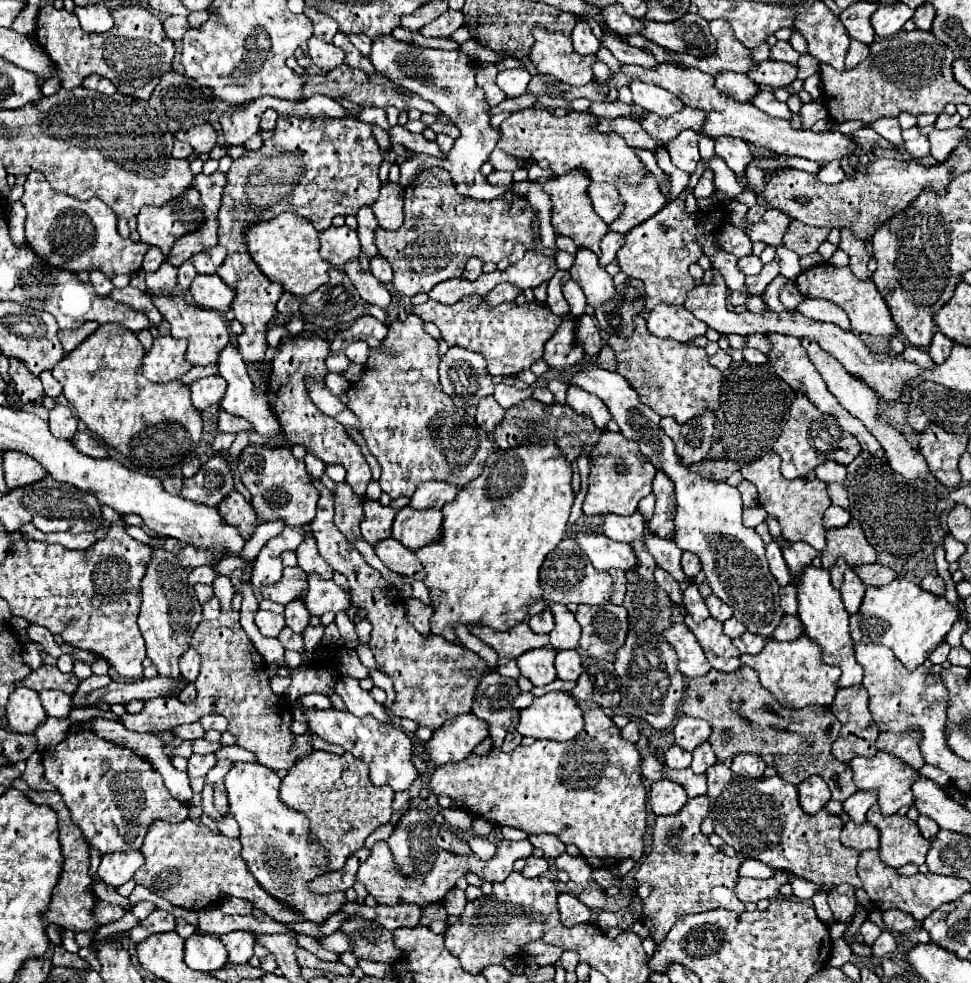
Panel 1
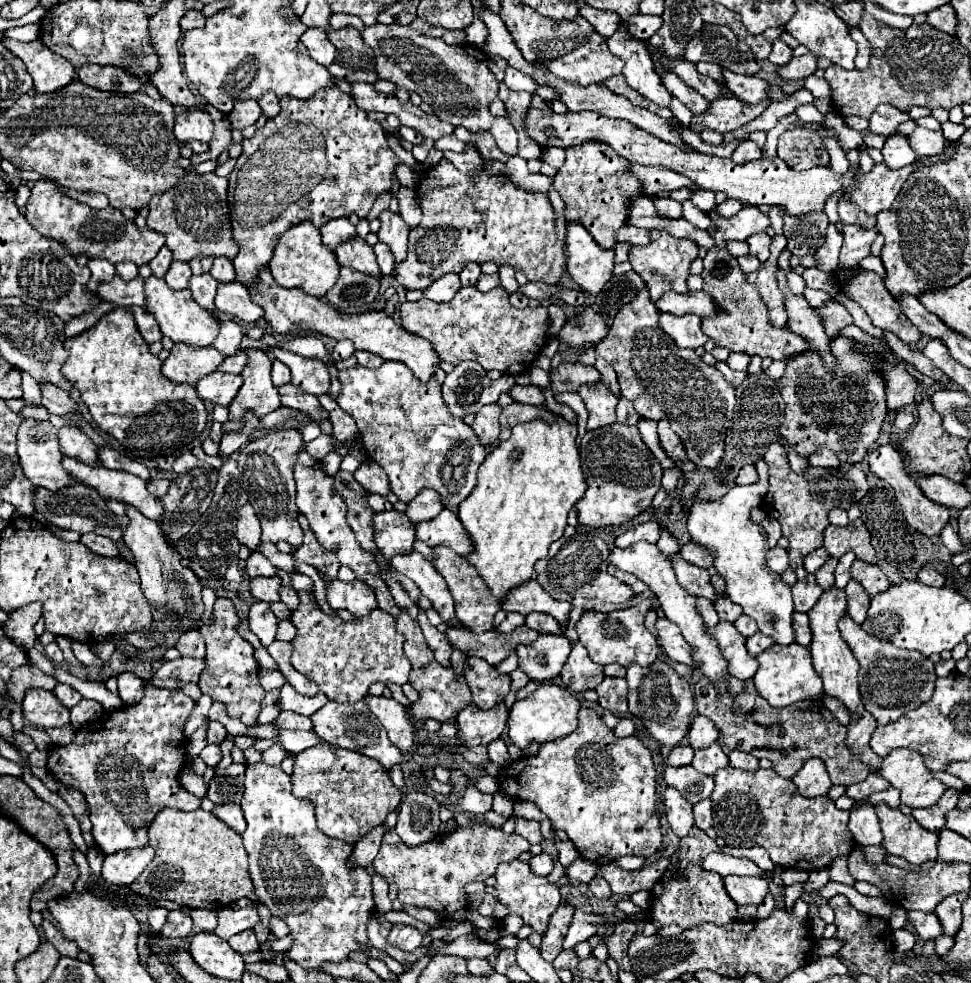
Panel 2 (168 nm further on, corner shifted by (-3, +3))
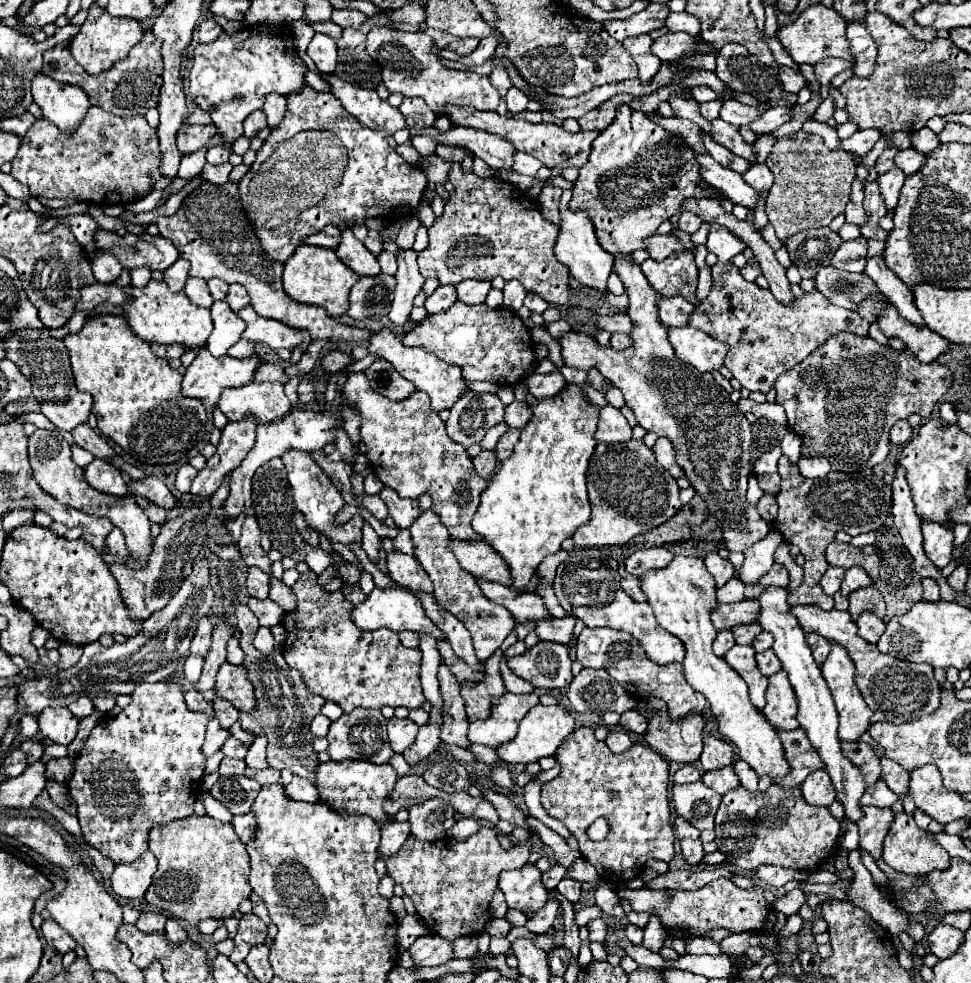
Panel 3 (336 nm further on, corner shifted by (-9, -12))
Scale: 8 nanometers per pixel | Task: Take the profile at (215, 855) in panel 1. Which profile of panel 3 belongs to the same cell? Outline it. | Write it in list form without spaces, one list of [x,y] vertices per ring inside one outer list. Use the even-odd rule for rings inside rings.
[[[209,815],[185,817],[173,823],[155,827],[149,835],[149,851],[157,857],[159,869],[153,875],[153,883],[145,893],[145,901],[159,907],[171,917],[177,917],[189,925],[197,925],[203,919],[227,919],[239,911],[239,903],[251,895],[249,885],[249,855],[245,845],[233,831],[231,823],[219,823]]]

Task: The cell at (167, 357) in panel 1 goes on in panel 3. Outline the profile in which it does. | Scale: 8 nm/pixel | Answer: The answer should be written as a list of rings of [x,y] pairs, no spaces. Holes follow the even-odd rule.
[[[199,351],[195,361],[187,367],[183,375],[185,397],[195,397],[205,403],[215,405],[225,387],[247,385],[253,377],[253,371],[259,367],[259,361],[253,359],[217,359],[209,351]]]

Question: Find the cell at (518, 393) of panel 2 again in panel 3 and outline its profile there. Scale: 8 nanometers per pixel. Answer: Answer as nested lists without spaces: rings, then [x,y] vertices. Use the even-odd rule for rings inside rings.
[[[513,401],[511,405],[507,405],[505,409],[505,423],[509,427],[519,427],[523,429],[533,417],[533,411],[527,403],[521,403],[521,401]]]

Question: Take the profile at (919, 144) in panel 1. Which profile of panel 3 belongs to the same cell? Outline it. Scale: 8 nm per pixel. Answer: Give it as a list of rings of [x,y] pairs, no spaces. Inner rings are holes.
[[[897,167],[889,169],[885,175],[879,175],[877,181],[879,181],[879,187],[881,187],[881,193],[885,197],[885,205],[887,209],[895,209],[897,205],[897,199],[899,199],[899,191],[903,187],[903,181],[905,181],[905,173]]]

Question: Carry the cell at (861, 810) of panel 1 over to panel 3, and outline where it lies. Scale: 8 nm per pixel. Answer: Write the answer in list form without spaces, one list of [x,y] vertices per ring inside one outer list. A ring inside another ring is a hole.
[[[881,779],[873,785],[865,789],[865,795],[861,797],[861,807],[865,805],[877,805],[877,807],[891,807],[895,801],[899,799],[897,793],[893,793]]]

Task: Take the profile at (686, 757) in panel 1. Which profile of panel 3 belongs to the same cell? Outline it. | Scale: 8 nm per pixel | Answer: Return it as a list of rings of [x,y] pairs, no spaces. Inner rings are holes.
[[[683,765],[675,775],[673,775],[673,783],[695,783],[701,779],[701,773],[695,765]]]

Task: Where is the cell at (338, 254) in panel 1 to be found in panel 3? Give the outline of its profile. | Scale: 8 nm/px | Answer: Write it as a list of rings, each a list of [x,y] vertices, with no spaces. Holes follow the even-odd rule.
[[[329,225],[329,227],[325,227],[321,233],[305,239],[305,243],[309,243],[309,245],[319,245],[319,247],[327,247],[327,249],[335,249],[335,247],[341,243],[341,231],[339,231],[339,227]]]

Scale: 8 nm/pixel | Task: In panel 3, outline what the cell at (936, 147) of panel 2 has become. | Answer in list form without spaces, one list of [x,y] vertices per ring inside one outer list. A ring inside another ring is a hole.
[[[909,147],[909,149],[903,149],[903,151],[899,151],[897,153],[897,157],[895,157],[895,165],[905,173],[905,175],[913,175],[913,173],[917,173],[923,165],[925,165],[925,155],[923,153],[919,153],[919,151],[915,151],[913,147]]]

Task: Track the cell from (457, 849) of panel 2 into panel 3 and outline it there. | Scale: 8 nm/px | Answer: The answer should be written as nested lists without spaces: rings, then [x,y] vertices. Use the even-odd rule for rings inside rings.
[[[481,827],[465,841],[441,839],[437,843],[417,843],[409,839],[385,863],[387,875],[411,897],[425,925],[437,935],[453,941],[463,935],[479,935],[485,929],[491,919],[489,901],[497,889],[499,873],[523,867],[529,855],[531,847],[527,843],[519,843],[505,851],[499,845],[499,833]]]

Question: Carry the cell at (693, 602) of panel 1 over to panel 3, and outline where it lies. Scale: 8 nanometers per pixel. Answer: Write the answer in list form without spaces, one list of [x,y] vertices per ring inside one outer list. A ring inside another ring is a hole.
[[[721,629],[715,637],[715,643],[713,643],[713,651],[717,655],[725,655],[725,651],[729,651],[729,647],[733,647],[735,641],[733,641],[733,631],[731,629]]]

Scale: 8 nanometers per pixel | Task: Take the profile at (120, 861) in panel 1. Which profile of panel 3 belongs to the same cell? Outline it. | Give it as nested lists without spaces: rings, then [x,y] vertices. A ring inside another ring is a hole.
[[[147,851],[141,859],[129,865],[117,865],[111,875],[111,889],[125,899],[141,899],[151,885],[151,877],[157,871],[157,859]]]

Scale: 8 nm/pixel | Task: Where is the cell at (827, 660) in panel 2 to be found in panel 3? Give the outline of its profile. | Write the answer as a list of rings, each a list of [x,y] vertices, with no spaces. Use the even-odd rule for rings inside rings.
[[[831,643],[831,653],[827,657],[827,661],[821,665],[821,673],[823,679],[829,685],[829,691],[833,695],[837,713],[839,713],[839,737],[843,741],[857,741],[869,727],[869,719],[871,719],[871,709],[867,707],[867,703],[861,699],[861,693],[857,691],[857,683],[855,683],[855,665],[849,659],[849,653],[845,651],[843,645],[839,643]]]

